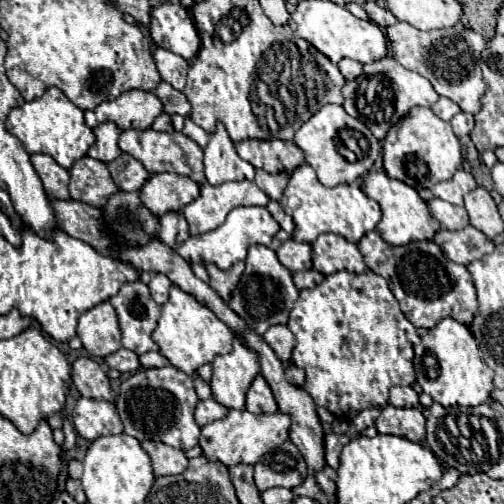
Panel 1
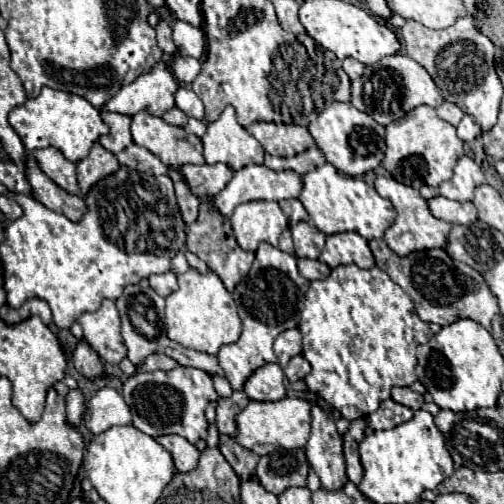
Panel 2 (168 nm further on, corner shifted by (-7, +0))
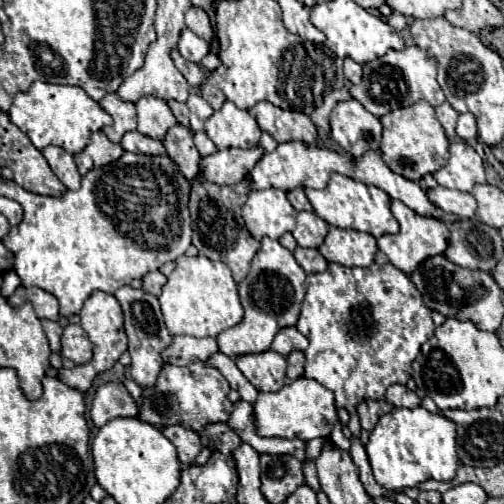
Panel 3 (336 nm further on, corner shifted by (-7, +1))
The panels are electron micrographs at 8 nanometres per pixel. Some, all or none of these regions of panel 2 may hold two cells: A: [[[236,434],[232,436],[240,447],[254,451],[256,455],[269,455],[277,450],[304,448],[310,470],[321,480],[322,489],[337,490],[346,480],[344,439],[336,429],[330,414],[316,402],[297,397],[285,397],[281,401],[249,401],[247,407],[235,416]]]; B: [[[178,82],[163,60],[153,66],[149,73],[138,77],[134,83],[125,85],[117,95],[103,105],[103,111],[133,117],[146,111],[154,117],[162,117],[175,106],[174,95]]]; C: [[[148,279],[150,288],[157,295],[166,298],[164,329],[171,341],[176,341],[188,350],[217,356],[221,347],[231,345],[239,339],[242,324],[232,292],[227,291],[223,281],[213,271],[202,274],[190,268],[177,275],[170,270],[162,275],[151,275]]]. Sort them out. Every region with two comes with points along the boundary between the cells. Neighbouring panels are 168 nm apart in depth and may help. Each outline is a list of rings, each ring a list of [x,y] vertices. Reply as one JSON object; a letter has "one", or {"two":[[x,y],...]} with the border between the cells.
{"A":{"two":[[311,402],[309,436],[303,445],[304,447]]},"B":"one","C":{"two":[[177,275],[177,286],[166,298]]}}

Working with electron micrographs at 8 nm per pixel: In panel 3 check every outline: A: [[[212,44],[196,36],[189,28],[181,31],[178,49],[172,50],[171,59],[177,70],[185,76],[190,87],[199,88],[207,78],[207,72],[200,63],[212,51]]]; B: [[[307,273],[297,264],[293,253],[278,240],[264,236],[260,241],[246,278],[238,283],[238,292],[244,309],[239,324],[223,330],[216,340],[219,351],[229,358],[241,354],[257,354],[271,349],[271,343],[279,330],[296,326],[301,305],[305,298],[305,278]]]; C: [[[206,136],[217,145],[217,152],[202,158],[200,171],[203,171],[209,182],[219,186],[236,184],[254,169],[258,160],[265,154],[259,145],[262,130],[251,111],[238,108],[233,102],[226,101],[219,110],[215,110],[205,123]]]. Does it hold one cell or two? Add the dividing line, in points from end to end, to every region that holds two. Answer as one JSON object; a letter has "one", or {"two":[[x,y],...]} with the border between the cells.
{"A":{"two":[[178,49],[188,61],[194,61],[199,64]]},"B":"one","C":{"two":[[258,145],[247,148],[226,147],[218,150]]}}

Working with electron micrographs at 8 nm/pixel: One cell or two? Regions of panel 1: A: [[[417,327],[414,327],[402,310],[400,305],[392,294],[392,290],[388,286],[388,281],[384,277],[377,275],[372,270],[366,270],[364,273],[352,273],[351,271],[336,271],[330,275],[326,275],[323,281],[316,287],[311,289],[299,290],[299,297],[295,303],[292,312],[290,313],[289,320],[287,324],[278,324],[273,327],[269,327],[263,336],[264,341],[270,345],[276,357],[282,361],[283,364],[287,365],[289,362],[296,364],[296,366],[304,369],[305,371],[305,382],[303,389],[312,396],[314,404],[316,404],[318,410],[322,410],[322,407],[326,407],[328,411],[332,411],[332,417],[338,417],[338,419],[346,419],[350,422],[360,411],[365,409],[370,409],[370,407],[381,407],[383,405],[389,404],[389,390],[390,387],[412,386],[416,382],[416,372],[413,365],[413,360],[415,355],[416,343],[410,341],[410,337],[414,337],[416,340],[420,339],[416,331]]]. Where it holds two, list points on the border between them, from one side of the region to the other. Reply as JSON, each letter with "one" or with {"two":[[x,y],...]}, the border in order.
{"A":{"two":[[287,324],[295,339],[290,355],[291,361]]}}

